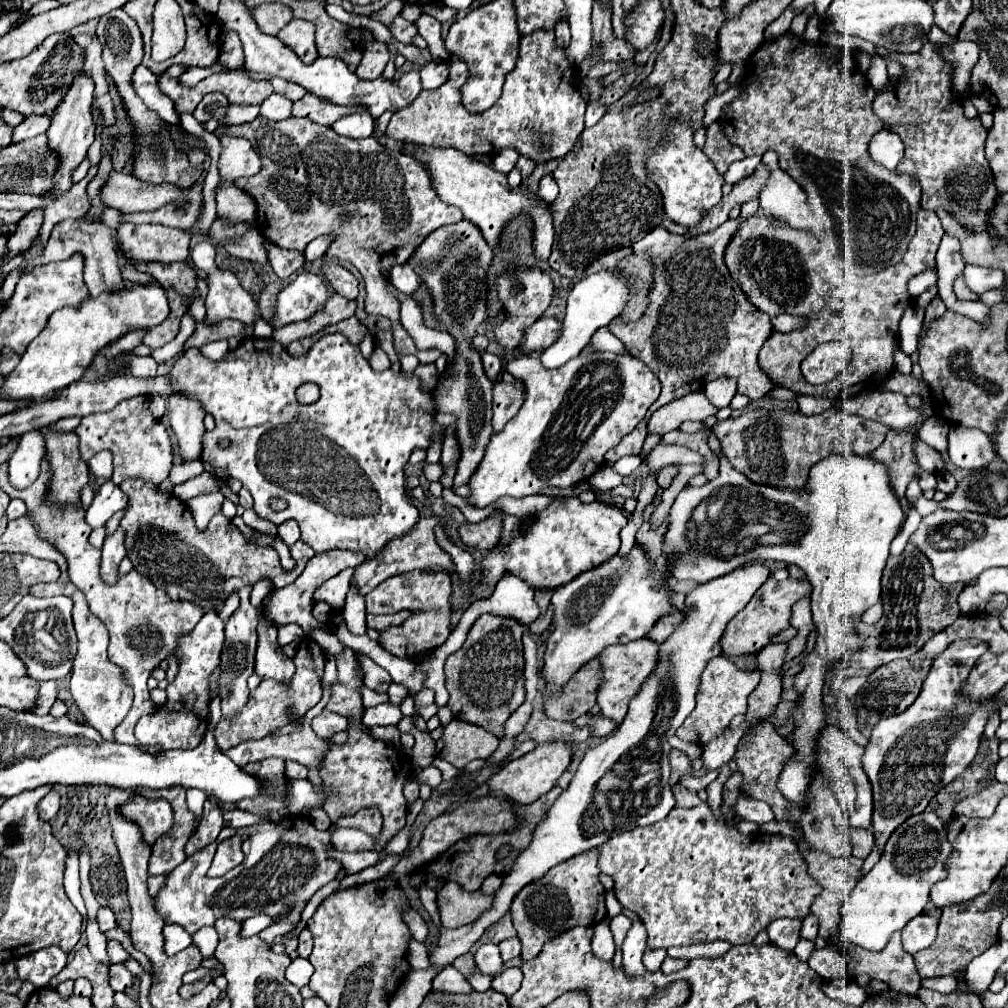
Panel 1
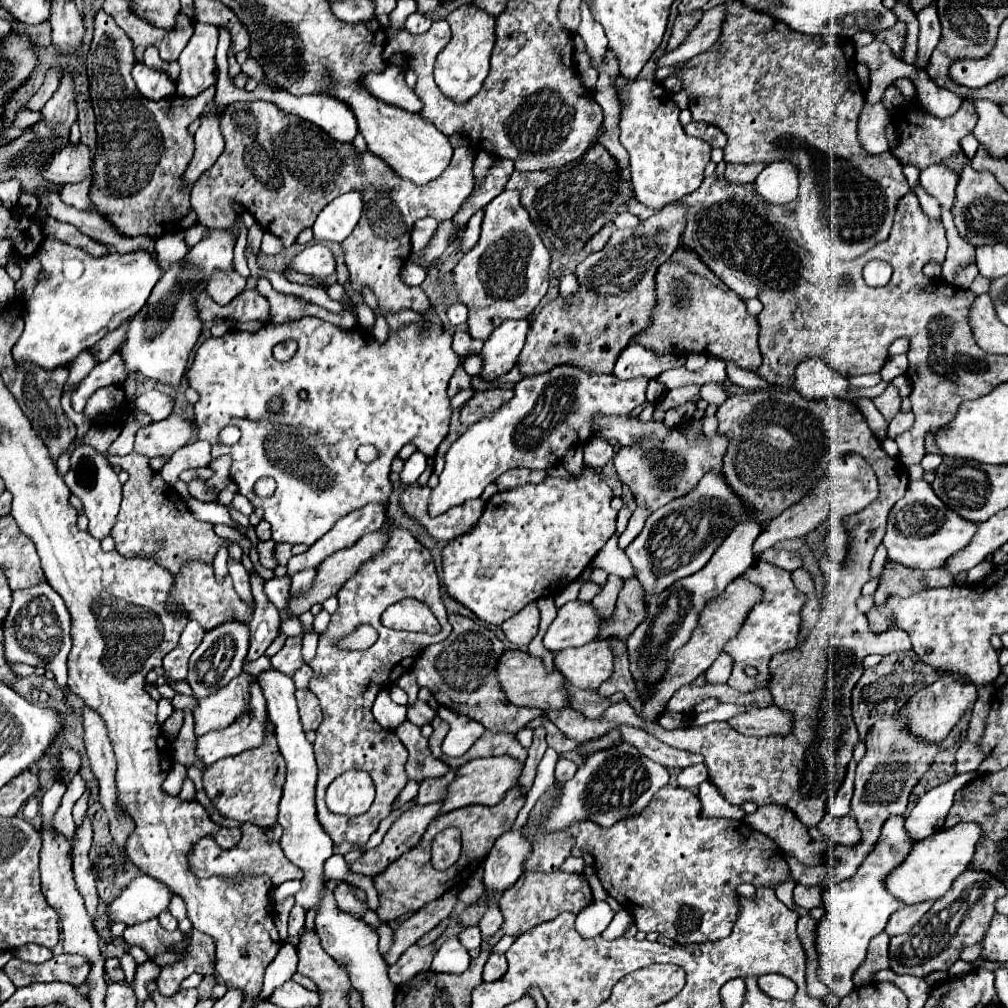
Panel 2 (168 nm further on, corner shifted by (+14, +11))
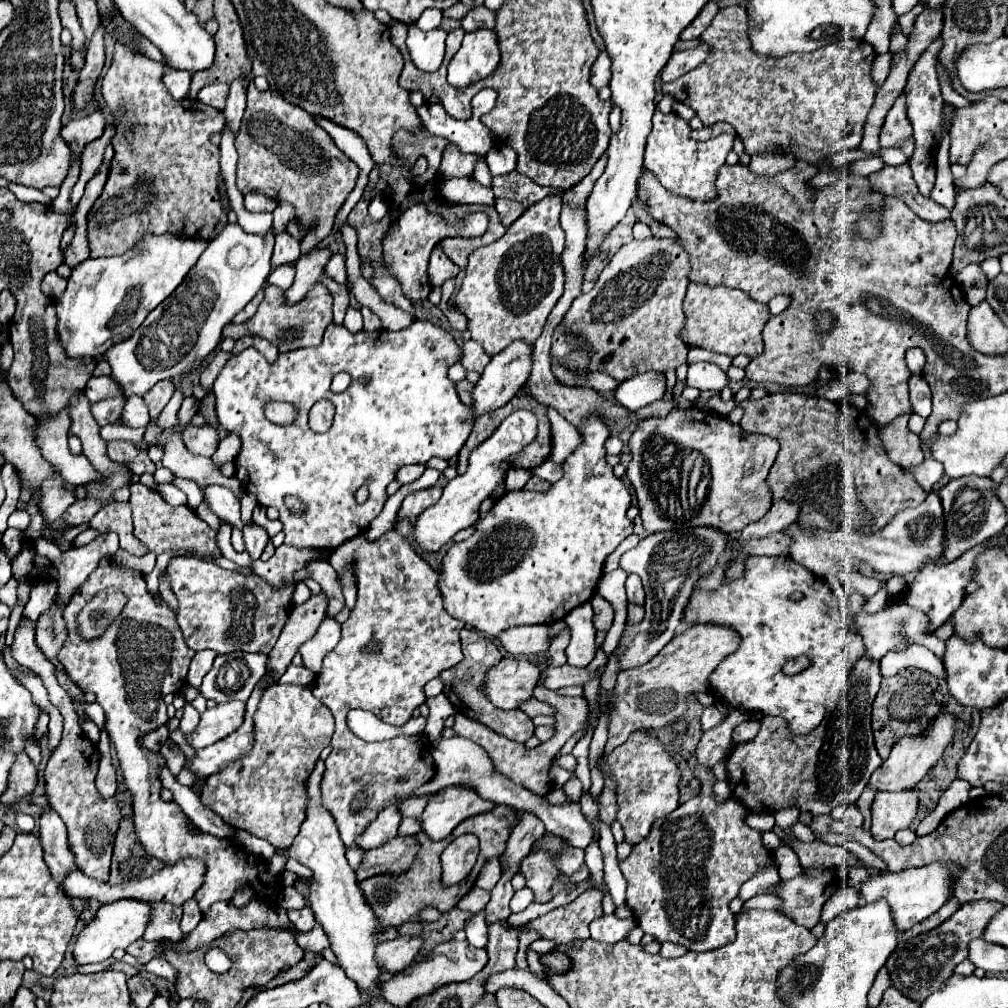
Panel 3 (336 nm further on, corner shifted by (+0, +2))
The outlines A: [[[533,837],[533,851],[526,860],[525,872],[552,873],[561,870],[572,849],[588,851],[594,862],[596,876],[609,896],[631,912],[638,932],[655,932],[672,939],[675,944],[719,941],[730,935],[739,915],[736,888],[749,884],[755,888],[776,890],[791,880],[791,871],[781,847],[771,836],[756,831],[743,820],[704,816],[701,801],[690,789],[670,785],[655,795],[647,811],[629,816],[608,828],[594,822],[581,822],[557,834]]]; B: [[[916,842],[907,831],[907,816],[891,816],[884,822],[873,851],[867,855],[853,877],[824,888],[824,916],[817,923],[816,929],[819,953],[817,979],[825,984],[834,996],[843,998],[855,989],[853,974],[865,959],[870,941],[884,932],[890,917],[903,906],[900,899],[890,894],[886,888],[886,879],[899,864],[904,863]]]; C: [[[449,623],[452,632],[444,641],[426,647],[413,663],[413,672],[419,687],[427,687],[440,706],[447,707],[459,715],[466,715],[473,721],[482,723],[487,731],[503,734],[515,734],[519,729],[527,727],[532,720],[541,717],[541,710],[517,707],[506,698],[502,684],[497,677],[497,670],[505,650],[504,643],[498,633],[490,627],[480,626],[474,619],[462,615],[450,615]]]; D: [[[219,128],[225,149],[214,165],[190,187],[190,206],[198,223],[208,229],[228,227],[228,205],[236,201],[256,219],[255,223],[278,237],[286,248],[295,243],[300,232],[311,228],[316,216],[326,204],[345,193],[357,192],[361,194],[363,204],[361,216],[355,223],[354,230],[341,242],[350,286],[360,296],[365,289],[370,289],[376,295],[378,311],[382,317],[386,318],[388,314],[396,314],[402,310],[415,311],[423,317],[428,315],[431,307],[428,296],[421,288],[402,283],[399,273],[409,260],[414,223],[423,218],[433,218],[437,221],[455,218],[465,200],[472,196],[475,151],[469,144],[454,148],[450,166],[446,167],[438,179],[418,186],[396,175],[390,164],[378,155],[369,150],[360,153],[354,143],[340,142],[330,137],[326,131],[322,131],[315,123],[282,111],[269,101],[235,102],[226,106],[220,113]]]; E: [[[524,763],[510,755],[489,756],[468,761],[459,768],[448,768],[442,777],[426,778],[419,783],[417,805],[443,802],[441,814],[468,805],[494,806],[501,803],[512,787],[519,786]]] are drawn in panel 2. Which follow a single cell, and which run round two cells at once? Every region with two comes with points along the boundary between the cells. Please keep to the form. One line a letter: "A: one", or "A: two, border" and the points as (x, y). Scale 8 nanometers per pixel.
A: one
B: one
C: one
D: one
E: two, border (458, 768), (449, 785), (443, 801)

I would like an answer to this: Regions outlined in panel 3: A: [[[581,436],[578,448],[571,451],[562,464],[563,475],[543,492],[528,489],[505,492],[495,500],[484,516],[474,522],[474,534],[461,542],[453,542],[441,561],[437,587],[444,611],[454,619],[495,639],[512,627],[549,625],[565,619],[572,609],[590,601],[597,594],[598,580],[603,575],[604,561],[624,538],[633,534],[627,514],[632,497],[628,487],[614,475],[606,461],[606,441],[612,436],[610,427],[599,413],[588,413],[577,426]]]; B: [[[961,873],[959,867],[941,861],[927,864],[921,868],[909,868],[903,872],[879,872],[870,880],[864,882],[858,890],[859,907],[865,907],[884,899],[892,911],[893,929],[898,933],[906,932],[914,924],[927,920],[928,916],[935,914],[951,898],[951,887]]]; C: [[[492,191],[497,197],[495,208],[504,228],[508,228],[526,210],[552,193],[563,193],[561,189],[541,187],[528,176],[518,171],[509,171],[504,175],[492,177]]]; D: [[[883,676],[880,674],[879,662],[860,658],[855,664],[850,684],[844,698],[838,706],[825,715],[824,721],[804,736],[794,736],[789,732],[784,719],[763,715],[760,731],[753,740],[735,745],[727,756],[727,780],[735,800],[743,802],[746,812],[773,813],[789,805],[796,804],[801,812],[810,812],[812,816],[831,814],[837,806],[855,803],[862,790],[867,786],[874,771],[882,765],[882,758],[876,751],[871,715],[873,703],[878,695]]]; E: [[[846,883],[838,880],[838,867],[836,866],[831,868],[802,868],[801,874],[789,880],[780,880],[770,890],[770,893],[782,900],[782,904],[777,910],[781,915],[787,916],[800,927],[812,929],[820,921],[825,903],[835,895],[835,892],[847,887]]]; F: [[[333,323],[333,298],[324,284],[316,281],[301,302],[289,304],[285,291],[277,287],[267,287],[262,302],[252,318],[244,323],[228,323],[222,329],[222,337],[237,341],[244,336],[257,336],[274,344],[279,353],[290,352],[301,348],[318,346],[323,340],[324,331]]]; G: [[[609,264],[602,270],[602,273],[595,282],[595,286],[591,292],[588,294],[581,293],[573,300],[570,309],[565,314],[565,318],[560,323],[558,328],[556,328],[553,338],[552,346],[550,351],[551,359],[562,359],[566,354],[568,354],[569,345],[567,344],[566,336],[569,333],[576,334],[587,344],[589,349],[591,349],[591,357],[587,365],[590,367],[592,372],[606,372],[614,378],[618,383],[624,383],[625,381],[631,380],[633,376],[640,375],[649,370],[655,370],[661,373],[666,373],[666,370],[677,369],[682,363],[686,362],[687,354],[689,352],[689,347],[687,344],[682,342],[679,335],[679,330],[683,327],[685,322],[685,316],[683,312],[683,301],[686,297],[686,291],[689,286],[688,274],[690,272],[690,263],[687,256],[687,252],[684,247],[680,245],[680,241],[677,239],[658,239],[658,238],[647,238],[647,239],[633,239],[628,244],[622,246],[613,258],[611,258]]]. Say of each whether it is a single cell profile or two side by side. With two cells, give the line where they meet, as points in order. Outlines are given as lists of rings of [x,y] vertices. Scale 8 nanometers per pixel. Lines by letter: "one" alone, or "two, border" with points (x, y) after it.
A: one
B: one
C: two, border (497, 198), (514, 199), (525, 207)
D: one
E: one
F: one
G: one

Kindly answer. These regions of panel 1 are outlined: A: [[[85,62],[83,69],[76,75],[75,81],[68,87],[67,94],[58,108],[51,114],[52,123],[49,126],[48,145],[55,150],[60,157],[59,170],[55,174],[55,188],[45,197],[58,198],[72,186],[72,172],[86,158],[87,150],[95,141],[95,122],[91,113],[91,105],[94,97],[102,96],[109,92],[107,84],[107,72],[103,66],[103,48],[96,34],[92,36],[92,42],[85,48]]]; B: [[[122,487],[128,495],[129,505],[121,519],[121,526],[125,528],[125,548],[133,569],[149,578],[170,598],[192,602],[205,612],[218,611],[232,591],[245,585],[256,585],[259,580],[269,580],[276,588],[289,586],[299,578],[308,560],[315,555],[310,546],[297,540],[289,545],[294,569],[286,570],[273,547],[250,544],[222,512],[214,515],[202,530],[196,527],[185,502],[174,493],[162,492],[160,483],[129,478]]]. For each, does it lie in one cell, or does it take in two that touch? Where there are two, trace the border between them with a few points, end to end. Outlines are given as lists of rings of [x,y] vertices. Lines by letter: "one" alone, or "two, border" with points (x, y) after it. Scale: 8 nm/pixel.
A: two, border (84, 68), (94, 84), (94, 96)
B: one

